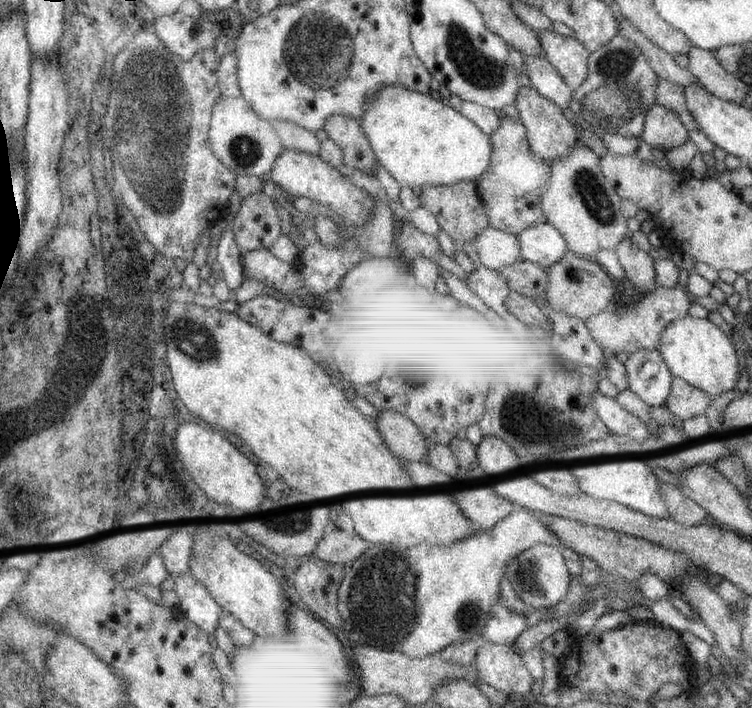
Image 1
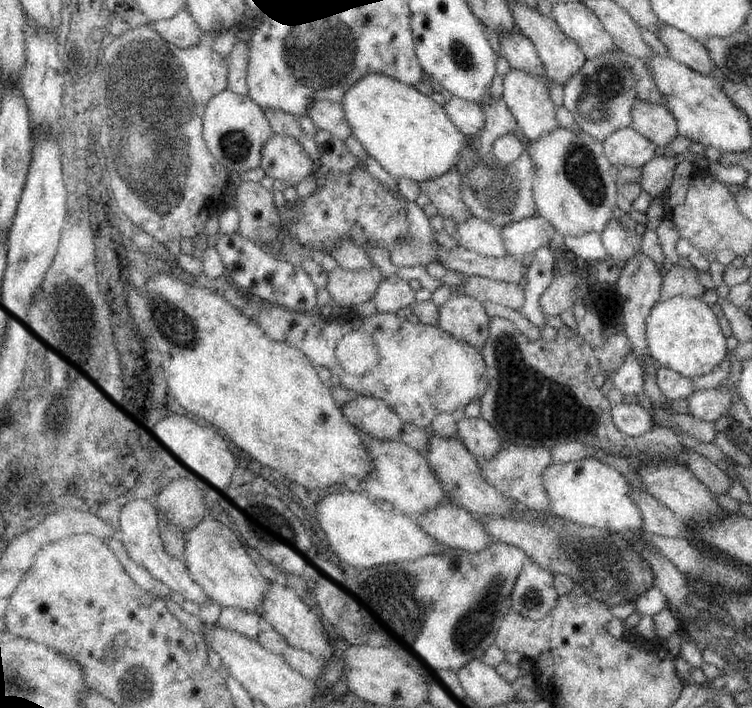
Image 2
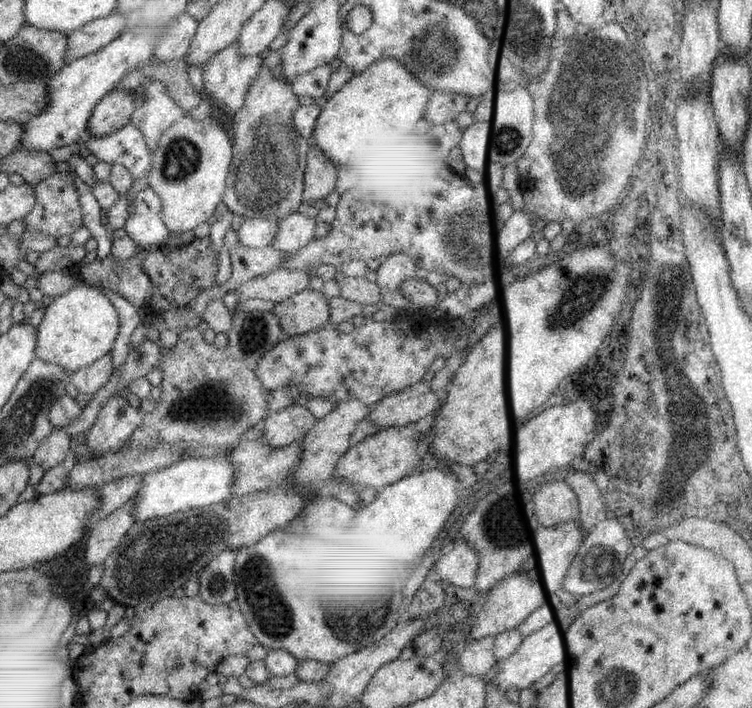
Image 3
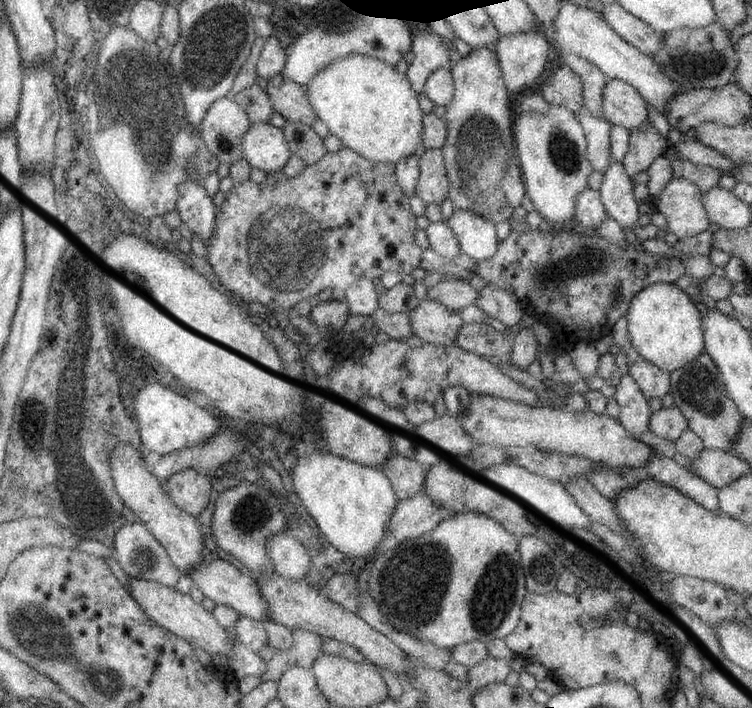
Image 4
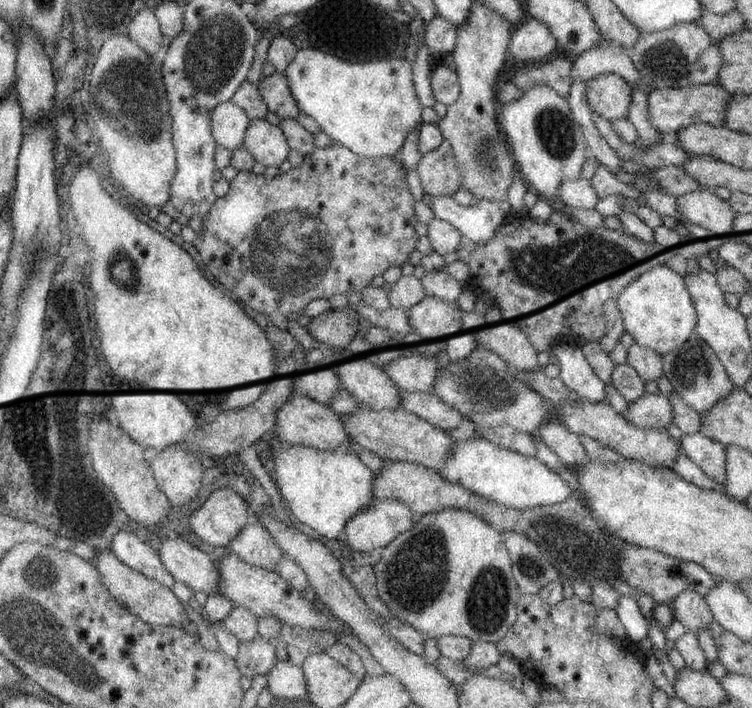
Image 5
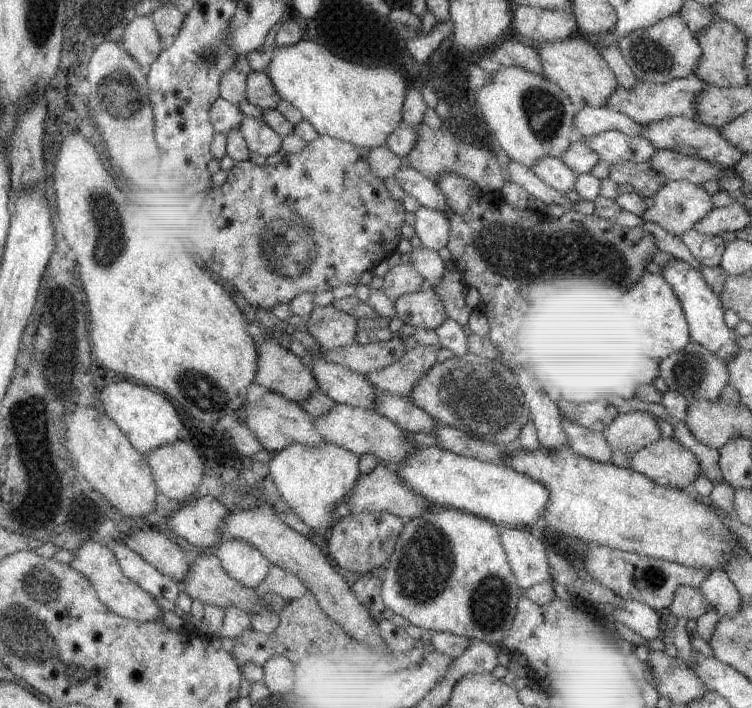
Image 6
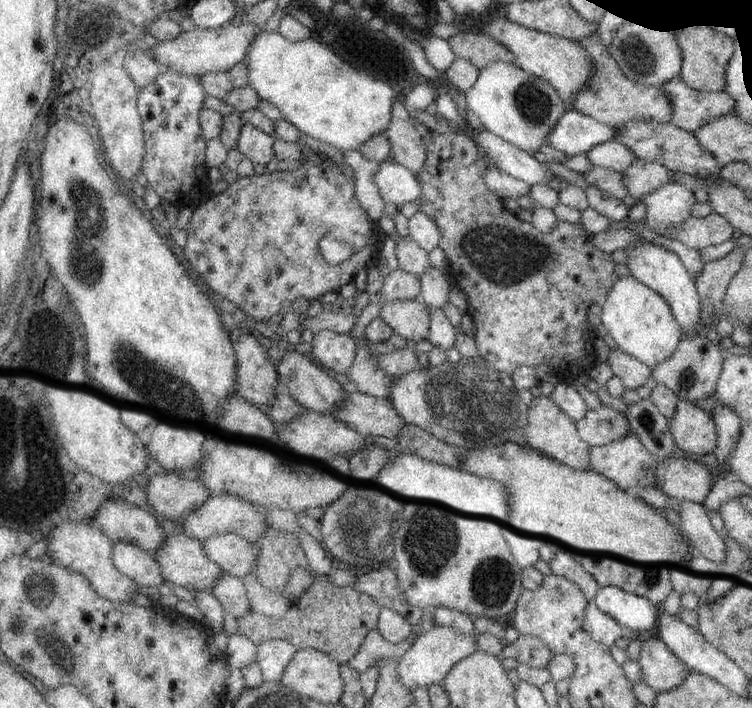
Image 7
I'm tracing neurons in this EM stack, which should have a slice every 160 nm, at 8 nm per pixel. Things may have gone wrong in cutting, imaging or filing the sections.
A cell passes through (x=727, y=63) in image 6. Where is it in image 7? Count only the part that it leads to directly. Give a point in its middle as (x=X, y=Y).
(x=705, y=54)

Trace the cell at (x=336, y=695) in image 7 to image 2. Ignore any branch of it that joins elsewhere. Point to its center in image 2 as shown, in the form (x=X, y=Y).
(x=377, y=677)

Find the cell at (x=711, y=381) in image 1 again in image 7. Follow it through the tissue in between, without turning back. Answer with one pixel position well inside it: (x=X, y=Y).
(x=641, y=324)

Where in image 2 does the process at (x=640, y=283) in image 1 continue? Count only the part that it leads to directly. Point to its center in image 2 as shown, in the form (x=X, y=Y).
(x=619, y=236)

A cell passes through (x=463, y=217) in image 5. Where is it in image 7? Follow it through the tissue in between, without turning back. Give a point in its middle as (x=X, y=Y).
(x=396, y=186)

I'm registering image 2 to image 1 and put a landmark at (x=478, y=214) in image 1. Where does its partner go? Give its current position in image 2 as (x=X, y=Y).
(x=475, y=212)

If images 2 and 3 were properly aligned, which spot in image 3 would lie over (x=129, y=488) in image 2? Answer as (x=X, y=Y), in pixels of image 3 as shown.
(x=620, y=497)

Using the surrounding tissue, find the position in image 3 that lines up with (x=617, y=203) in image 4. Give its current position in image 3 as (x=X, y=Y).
(x=135, y=198)

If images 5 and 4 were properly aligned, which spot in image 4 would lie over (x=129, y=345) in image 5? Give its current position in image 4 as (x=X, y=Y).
(x=134, y=325)

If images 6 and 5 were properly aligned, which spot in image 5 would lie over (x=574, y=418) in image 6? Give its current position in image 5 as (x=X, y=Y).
(x=572, y=408)

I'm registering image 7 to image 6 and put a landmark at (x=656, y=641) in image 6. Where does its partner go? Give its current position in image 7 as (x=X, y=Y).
(x=658, y=632)

